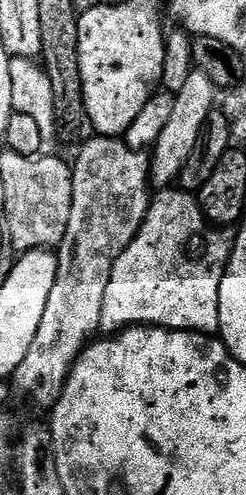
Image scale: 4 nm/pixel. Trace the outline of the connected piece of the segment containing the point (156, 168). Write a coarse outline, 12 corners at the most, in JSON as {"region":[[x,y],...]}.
{"region":[[193,69],[150,151],[150,183],[179,180],[217,88]]}

